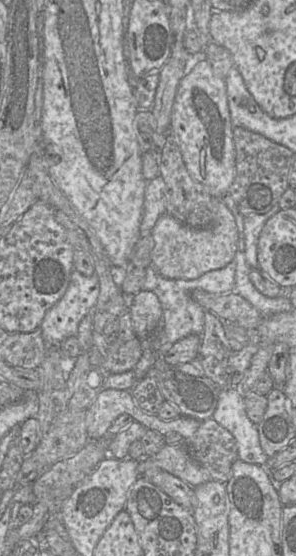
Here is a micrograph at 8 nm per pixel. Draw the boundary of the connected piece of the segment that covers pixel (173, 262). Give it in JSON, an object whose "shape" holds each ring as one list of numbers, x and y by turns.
{"shape":[[221,201,218,202,215,219,209,227,193,228,165,214,157,221,152,236,153,265,162,276,170,279,192,280,208,271,225,267,234,260,237,251,236,221,230,209]]}

